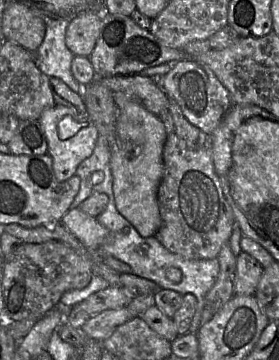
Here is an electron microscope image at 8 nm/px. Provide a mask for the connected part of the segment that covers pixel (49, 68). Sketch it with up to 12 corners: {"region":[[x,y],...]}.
{"region":[[45,16],[46,33],[34,60],[83,96],[71,70],[76,56],[66,46],[70,21]]}

